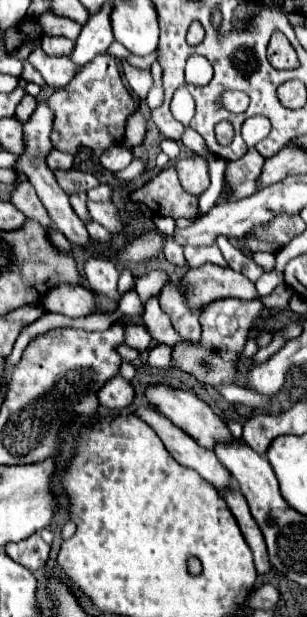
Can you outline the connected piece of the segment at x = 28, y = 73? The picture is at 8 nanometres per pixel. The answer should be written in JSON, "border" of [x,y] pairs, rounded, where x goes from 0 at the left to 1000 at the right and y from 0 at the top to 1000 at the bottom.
{"border":[[[81,97],[81,100],[75,100],[75,117],[68,117],[68,126],[81,126],[81,130],[101,130],[101,133],[121,133],[121,136],[147,139],[147,130],[127,123],[127,117],[114,117],[114,110],[101,107],[101,100],[94,100],[94,97]]]}

